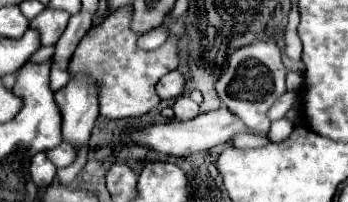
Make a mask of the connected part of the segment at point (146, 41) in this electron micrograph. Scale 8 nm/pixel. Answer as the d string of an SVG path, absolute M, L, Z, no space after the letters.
M158 27L158 29L152 29L150 33L142 35L138 39L138 47L140 49L158 49L166 39L168 39L168 27Z

